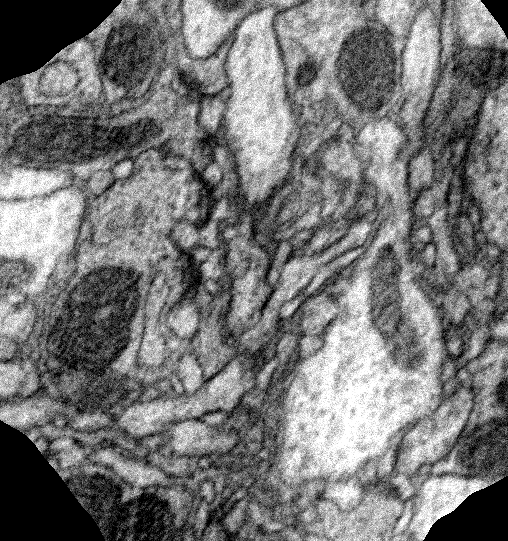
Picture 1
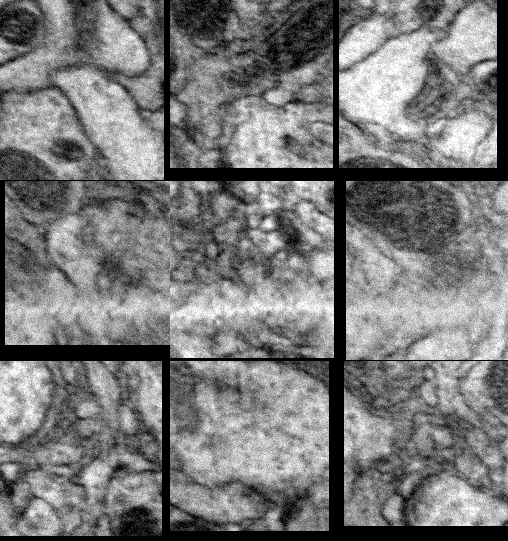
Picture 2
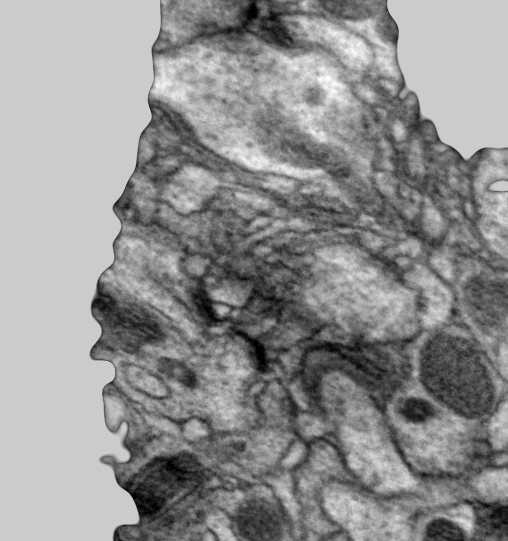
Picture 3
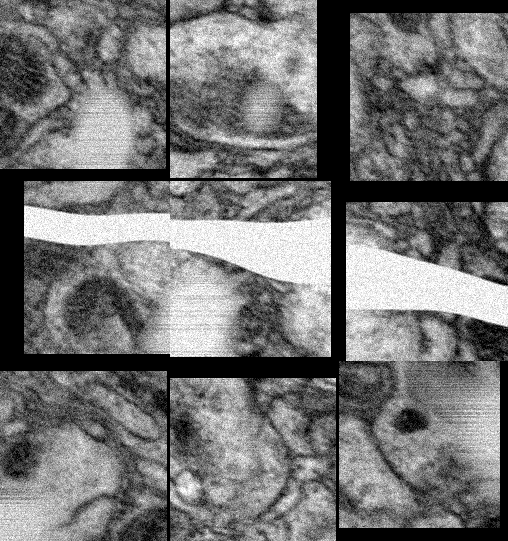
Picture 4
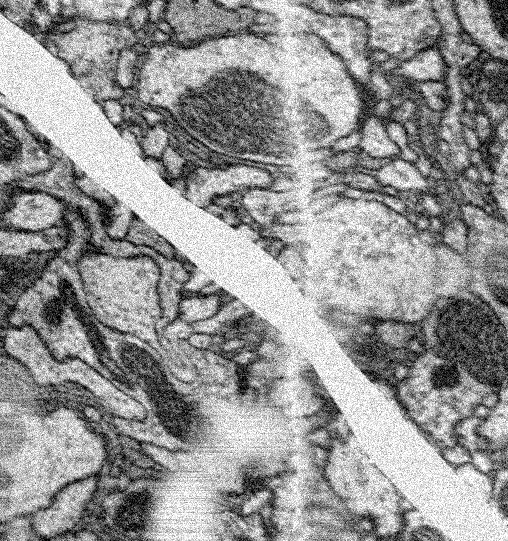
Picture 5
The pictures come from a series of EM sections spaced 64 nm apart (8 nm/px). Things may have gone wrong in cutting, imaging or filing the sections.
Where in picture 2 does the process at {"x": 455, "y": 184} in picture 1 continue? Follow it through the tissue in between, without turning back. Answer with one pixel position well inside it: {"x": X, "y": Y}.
{"x": 76, "y": 339}

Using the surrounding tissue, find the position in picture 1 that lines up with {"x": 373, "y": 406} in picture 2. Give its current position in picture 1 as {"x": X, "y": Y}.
{"x": 268, "y": 454}

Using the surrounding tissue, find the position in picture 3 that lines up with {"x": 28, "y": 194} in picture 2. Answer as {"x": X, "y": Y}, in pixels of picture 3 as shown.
{"x": 466, "y": 356}

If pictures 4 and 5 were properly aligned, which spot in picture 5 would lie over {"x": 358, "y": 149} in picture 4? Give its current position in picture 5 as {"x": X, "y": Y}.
{"x": 359, "y": 140}

